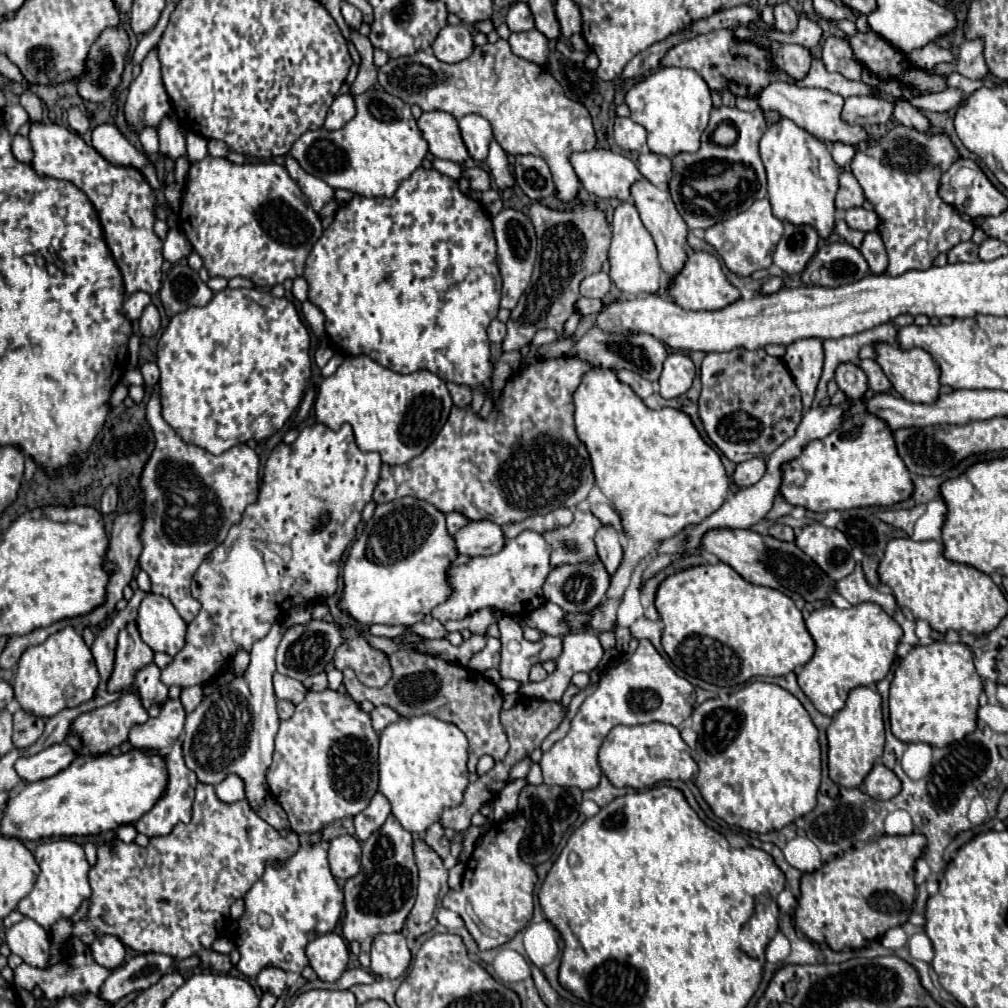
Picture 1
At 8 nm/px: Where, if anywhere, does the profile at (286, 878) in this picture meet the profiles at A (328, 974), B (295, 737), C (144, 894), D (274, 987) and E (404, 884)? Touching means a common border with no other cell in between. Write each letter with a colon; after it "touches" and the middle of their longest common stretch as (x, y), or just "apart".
A: touches (309, 943)
B: touches (309, 832)
C: touches (271, 861)
D: touches (272, 965)
E: touches (343, 903)

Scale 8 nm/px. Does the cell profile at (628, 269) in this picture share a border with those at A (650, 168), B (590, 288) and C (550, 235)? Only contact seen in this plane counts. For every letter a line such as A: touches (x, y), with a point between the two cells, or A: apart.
A: apart
B: touches (610, 278)
C: touches (609, 243)

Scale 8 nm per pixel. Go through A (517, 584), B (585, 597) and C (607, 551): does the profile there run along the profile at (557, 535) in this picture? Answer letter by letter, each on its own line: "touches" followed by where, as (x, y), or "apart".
A: touches (551, 549)
B: touches (574, 563)
C: touches (594, 540)

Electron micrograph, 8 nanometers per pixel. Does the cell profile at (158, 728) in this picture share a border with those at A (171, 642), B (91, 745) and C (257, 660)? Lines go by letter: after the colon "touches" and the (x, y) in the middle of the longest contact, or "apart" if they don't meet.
A: apart
B: touches (134, 724)
C: touches (183, 725)

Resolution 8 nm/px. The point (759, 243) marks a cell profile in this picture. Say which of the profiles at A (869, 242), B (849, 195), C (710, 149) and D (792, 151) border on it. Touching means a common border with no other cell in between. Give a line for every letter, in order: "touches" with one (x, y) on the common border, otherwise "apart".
A: apart
B: apart
C: touches (736, 214)
D: touches (773, 212)

